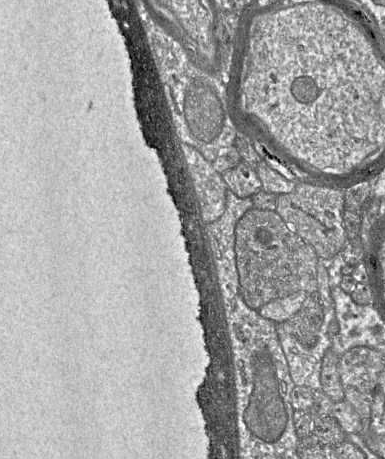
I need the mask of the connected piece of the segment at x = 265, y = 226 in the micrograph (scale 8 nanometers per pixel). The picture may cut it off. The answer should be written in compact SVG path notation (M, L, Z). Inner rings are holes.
M252 208L243 215L235 228L235 253L242 296L251 309L296 292L317 292L319 257L275 211Z

